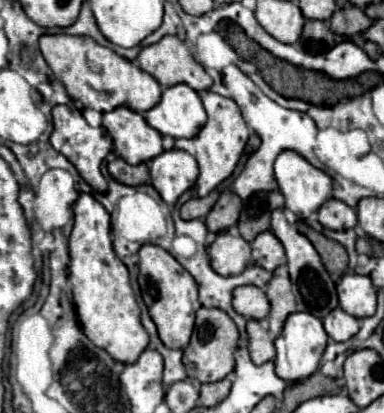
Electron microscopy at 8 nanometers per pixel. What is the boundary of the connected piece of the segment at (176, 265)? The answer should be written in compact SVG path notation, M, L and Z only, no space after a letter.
M144 244L138 256L140 256L138 284L140 284L142 300L148 306L148 314L158 328L158 336L166 348L182 350L190 340L190 334L194 328L194 314L200 308L196 280L188 270L182 268L182 264L168 250L160 246Z

